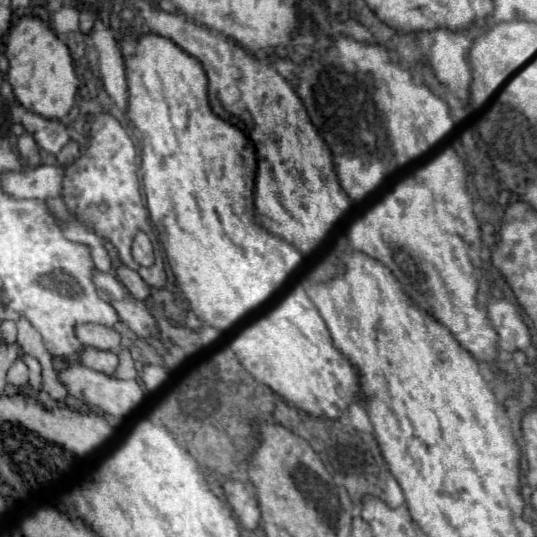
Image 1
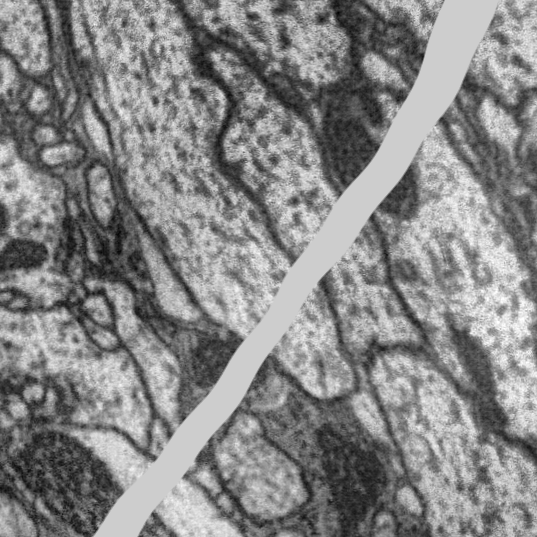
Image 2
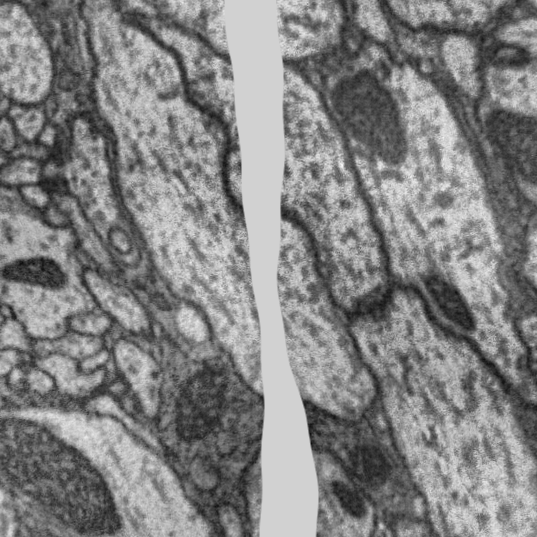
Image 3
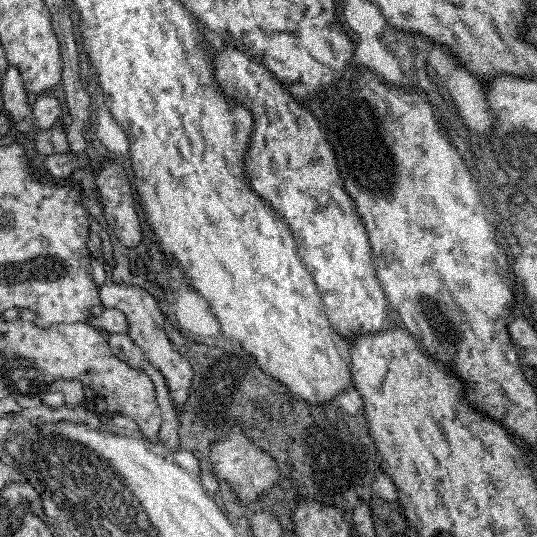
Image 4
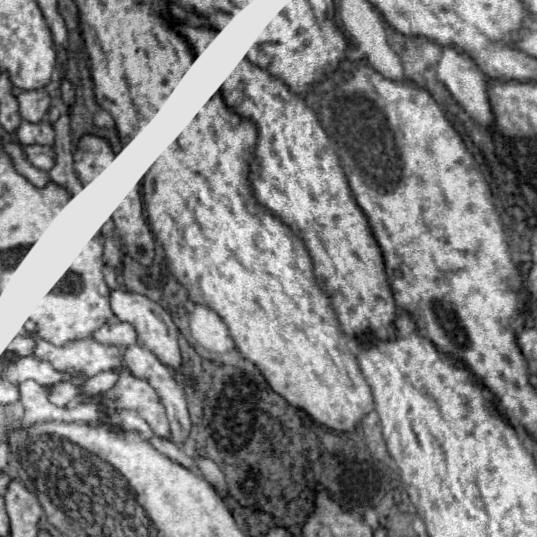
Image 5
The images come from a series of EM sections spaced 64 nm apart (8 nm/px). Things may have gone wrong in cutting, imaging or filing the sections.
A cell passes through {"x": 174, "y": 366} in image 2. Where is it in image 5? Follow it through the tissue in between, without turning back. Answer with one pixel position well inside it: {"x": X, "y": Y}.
{"x": 156, "y": 331}

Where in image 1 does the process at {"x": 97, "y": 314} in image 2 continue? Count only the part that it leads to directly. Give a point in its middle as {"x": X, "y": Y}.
{"x": 91, "y": 336}

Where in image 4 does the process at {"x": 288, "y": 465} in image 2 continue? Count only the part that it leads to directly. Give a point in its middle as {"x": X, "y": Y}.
{"x": 252, "y": 474}

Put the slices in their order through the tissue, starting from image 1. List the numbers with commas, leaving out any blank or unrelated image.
1, 3, 5, 4, 2

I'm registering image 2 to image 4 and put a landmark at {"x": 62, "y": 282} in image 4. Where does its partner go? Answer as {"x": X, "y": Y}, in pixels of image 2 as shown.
{"x": 43, "y": 271}

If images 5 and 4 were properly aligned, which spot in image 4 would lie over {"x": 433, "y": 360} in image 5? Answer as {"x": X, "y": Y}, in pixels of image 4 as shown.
{"x": 419, "y": 347}

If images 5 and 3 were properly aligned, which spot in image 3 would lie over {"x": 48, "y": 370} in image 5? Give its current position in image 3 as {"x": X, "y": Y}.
{"x": 32, "y": 361}

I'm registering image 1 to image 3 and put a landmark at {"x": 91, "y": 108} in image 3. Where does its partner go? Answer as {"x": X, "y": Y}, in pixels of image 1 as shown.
{"x": 114, "y": 116}

